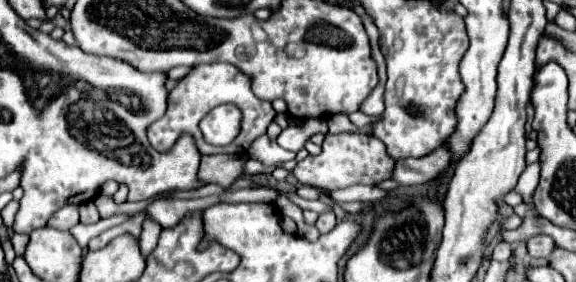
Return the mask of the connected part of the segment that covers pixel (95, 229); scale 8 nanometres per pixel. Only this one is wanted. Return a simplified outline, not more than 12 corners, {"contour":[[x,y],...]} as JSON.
{"contour":[[128,215],[100,219],[94,225],[78,223],[70,235],[86,249],[92,237],[120,225]]}

